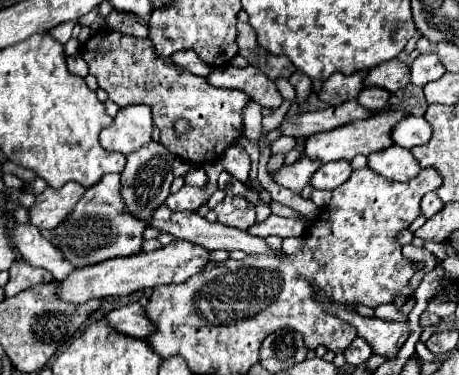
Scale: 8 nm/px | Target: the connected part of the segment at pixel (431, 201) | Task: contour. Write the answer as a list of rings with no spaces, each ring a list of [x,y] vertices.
[[[426,193],[424,197],[422,197],[422,203],[420,203],[420,211],[422,211],[422,215],[428,219],[428,217],[432,217],[434,213],[438,213],[440,209],[442,209],[442,201],[436,197],[436,193]]]

